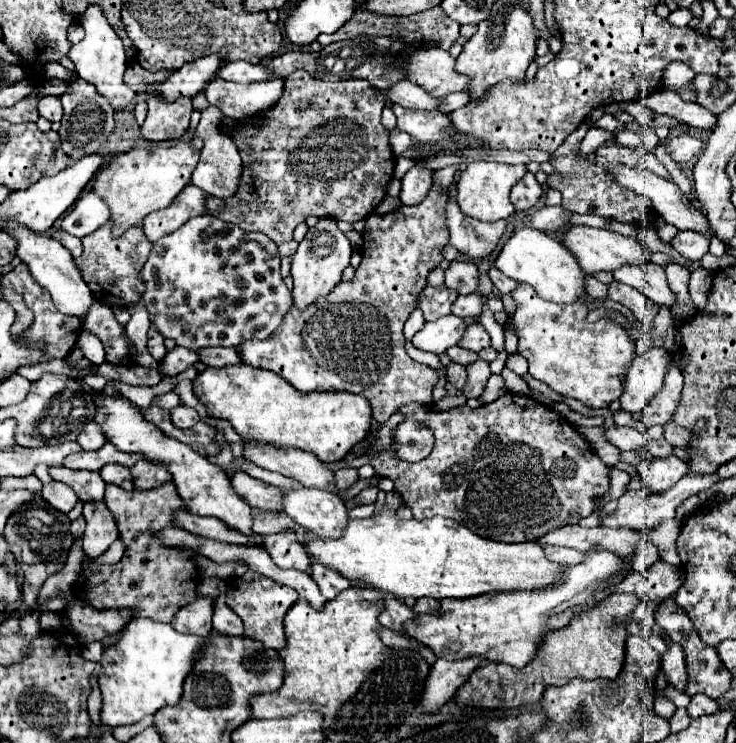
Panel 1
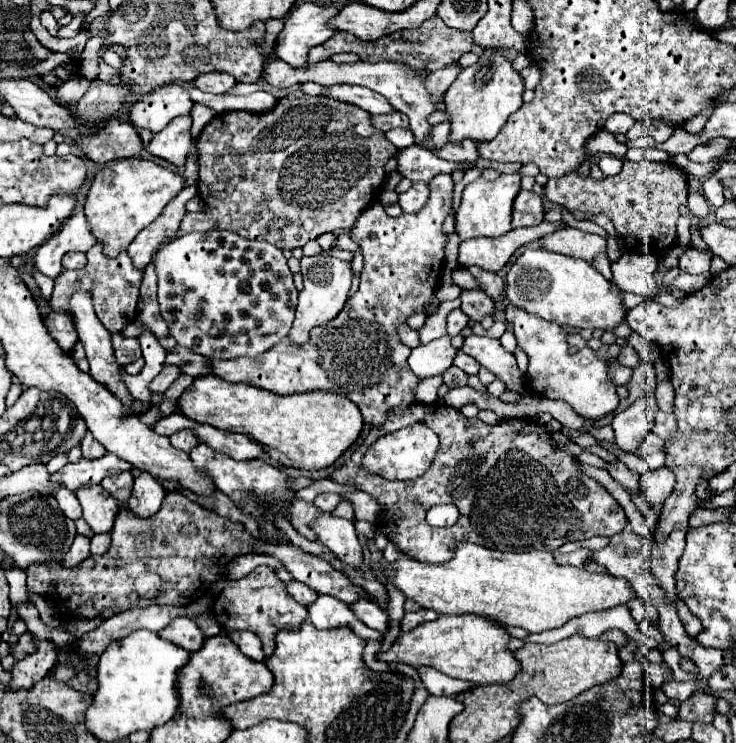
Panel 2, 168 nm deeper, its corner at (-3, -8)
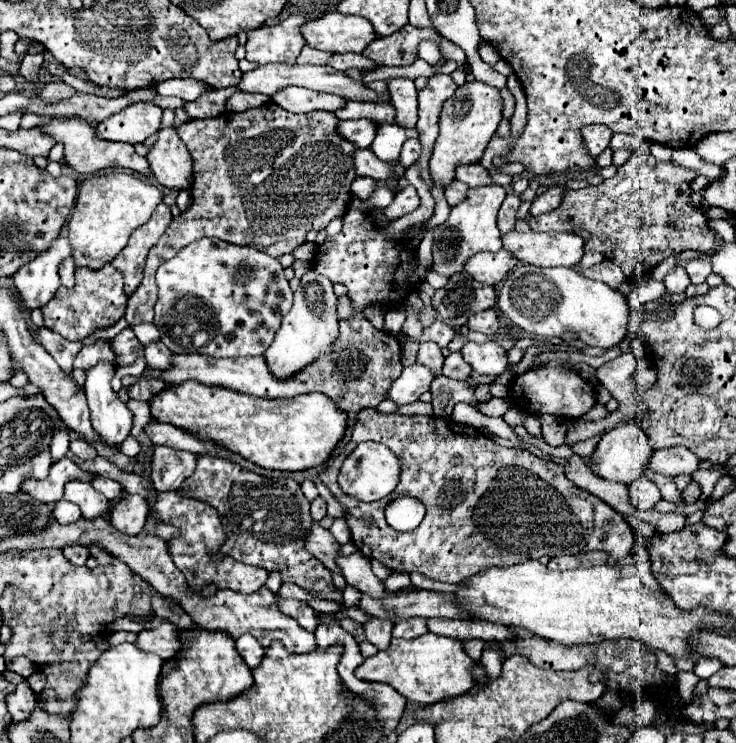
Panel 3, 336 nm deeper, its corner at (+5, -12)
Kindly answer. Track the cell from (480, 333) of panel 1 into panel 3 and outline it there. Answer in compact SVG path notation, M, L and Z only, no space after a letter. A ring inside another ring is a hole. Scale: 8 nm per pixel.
M466 342L460 352L464 360L472 366L472 370L476 370L478 374L498 376L506 370L506 364L508 364L506 350L496 342L484 342L484 344Z

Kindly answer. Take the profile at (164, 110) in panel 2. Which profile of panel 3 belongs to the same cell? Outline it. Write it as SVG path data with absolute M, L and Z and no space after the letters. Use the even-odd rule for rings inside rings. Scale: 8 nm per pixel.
M134 102L122 112L100 122L96 132L100 132L100 138L138 144L158 132L162 124L162 112L164 110L154 102Z

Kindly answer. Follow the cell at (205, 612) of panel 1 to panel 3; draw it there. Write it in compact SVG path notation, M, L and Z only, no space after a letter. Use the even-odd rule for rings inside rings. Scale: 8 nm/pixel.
M162 622L158 628L142 630L136 644L146 652L156 652L160 658L170 660L180 650L180 632L172 622Z

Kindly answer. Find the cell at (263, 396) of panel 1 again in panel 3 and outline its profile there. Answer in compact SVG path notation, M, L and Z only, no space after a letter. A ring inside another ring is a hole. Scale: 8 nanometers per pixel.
M182 382L168 386L150 402L152 416L158 422L184 428L200 438L212 440L246 460L270 470L308 470L324 464L340 438L346 434L348 416L338 410L324 394L300 394L286 400L254 398L200 382Z

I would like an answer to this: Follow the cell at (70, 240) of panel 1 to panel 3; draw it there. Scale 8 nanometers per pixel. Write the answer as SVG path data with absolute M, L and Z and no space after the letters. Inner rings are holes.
M64 258L62 264L60 264L60 280L66 288L72 288L74 286L74 260L72 258Z

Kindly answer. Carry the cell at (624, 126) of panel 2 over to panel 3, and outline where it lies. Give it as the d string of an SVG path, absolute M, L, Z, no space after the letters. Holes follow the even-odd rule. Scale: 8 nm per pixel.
M588 126L582 132L584 144L586 144L586 148L588 148L588 152L592 156L598 156L602 150L606 150L610 146L612 134L614 132L608 126Z

